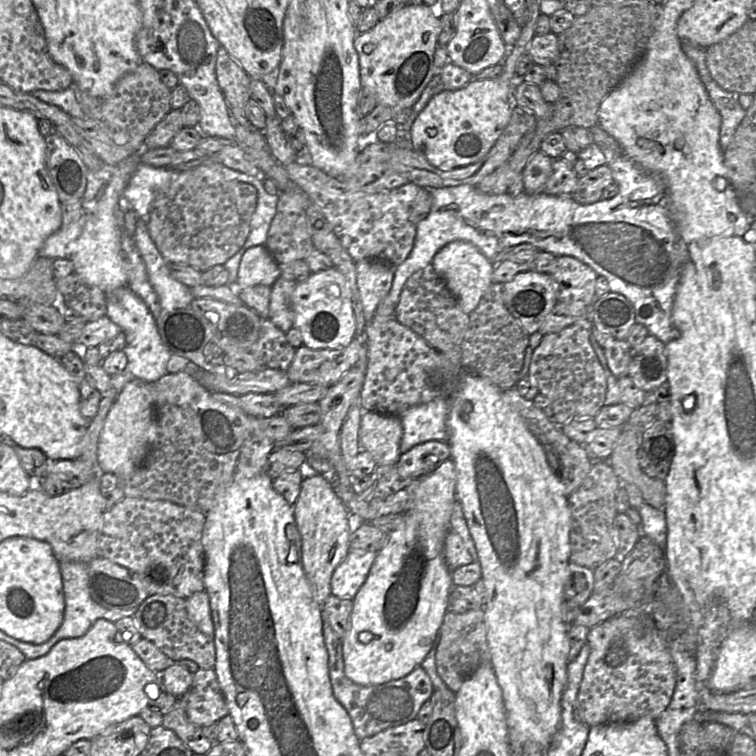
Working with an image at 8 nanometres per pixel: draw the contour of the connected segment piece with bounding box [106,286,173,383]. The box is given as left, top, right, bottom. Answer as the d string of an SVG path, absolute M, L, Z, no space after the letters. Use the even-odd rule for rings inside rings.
M129 286L111 291L106 297L106 316L117 324L126 336L126 345L123 350L128 359L127 370L133 378L150 383L168 374L167 363L173 353L163 343L157 329L156 319L145 302Z

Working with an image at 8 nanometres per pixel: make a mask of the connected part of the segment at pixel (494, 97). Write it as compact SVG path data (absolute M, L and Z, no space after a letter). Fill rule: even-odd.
M504 67L503 74L496 79L473 77L464 87L444 89L431 98L410 125L411 147L441 170L474 164L494 146L508 125L515 105Z

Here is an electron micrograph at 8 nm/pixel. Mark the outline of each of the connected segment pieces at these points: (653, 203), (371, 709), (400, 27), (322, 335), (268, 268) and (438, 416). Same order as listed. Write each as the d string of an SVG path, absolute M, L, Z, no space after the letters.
M599 147L599 149L605 156L607 165L612 170L613 180L619 186L619 193L611 199L599 200L595 203L588 205L582 205L577 203L576 201L573 200L573 198L570 195L552 196L545 193L527 194L525 192L522 192L517 197L511 197L507 193L500 195L487 194L479 191L474 185L460 185L454 187L443 187L443 188L432 189L431 190L432 207L429 214L416 225L416 236L413 248L409 256L405 259L405 261L394 268L394 278L392 287L390 289L389 294L387 295L389 300L392 302L392 304L395 304L395 306L397 306L400 294L407 280L416 271L431 264L436 253L450 242L457 240L470 242L473 245L475 245L490 261L492 261L499 253L501 253L507 248L528 243L534 245L539 251L552 253L556 257L572 256L580 260L581 262L587 264L598 274L598 276L603 276L607 279L611 292L622 294L631 302L635 310L636 323L643 324L647 328L649 335L655 336L664 344L677 338L679 336L679 331L675 328L672 322L672 311L682 269L684 264L688 260L688 249L686 244L679 237L673 219L671 217L669 211L669 201L666 186L658 177L645 171L637 163L628 158L623 153L622 148Z
M323 618L323 636L328 652L333 695L349 714L354 732L360 741L385 729L416 719L421 706L430 700L434 690L447 687L436 667L436 652L441 638L440 629L433 647L420 666L405 677L371 686L358 685L345 675L342 639L334 632L327 618Z
M410 2L379 20L369 31L356 35L354 48L358 55L363 93L373 95L378 105L412 109L438 72L434 66L434 53L440 31L437 7Z
M335 266L313 272L306 280L297 283L292 294L292 308L293 327L300 331L303 345L310 349L341 349L348 346L357 335L353 293L345 276Z
M255 246L242 257L236 280L238 290L254 285L273 286L281 275L280 265L268 248Z
M438 398L411 407L398 416L403 427L400 453L427 441L447 441L447 415L448 400Z

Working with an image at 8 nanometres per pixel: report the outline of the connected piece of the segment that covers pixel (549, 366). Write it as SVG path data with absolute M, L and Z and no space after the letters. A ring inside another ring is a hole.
M584 319L559 332L546 334L531 358L529 377L540 394L550 401L553 421L561 427L573 419L594 418L605 405L607 382L590 343L593 327L590 319Z

